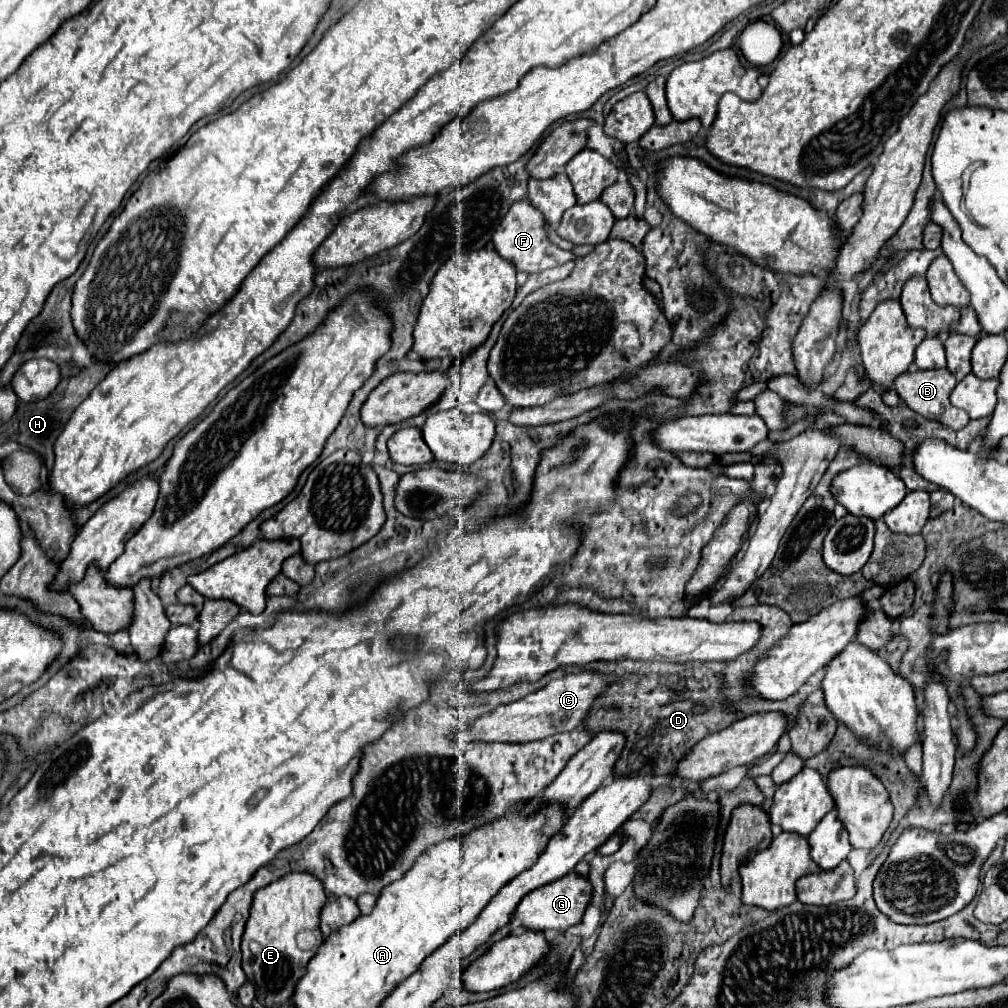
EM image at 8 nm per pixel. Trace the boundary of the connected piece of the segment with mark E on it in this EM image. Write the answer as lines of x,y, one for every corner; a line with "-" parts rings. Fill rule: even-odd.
293,872
257,892
251,904
251,916
243,934
243,970
247,978
257,988
257,998
265,1006
281,1006
291,1002
297,982
305,974
307,962
315,956
321,936
319,936
319,916
327,902
327,894
321,888
321,882
309,874
-
313,932
317,944
309,950
299,948
297,934

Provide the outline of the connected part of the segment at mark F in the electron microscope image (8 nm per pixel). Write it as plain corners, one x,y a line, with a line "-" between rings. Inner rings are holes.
527,200
515,202
509,212
505,214
505,218
501,220
497,232
493,234
493,246
499,252
501,258
509,260
511,264
515,264
515,268
519,272
527,272
527,274
539,274
543,270
555,268
565,264
567,260
573,260
575,256
567,250
561,250
559,246
551,244
547,240
545,234
545,220
541,218
541,212
537,212

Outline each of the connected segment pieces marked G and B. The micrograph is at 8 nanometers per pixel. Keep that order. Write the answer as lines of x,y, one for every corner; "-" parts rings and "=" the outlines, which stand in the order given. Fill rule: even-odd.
569,872
567,876
555,880
547,886
541,886
535,892
529,892
515,908
511,920
521,920
523,926
533,932
545,932
545,930
565,932
569,926
581,922
585,906
591,900
591,892
593,892
593,886
589,884
587,878
577,876
575,872
=
909,370
901,376
897,376
895,380
895,390
897,394
903,398
903,402
915,410
917,414
929,418
929,420
937,420
941,424
945,424
951,430
961,430
969,424
969,416
967,412
961,412
959,408
953,408
949,402
949,394
955,388
955,376
949,370

